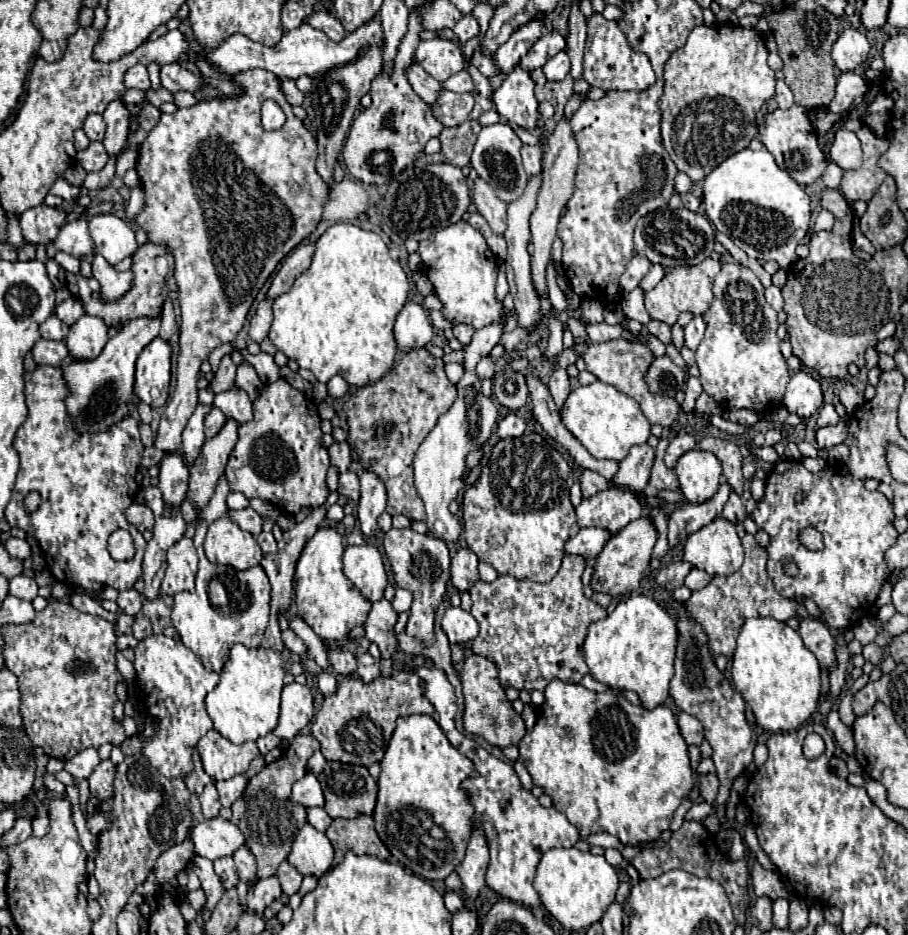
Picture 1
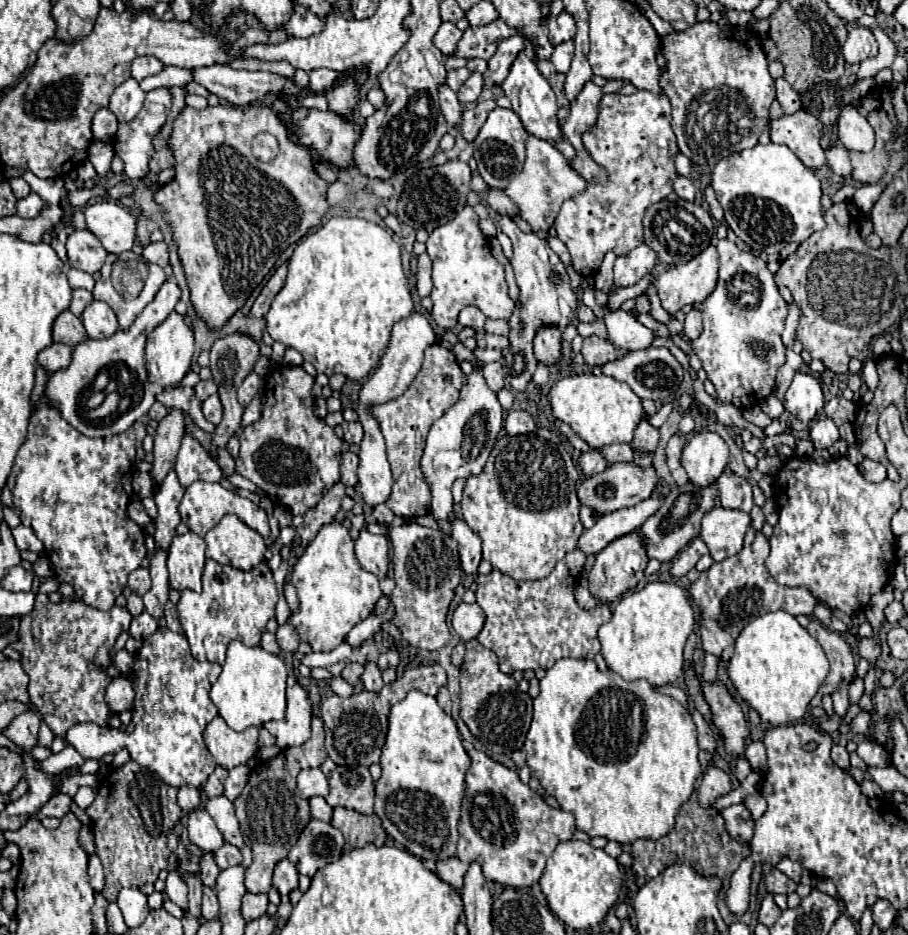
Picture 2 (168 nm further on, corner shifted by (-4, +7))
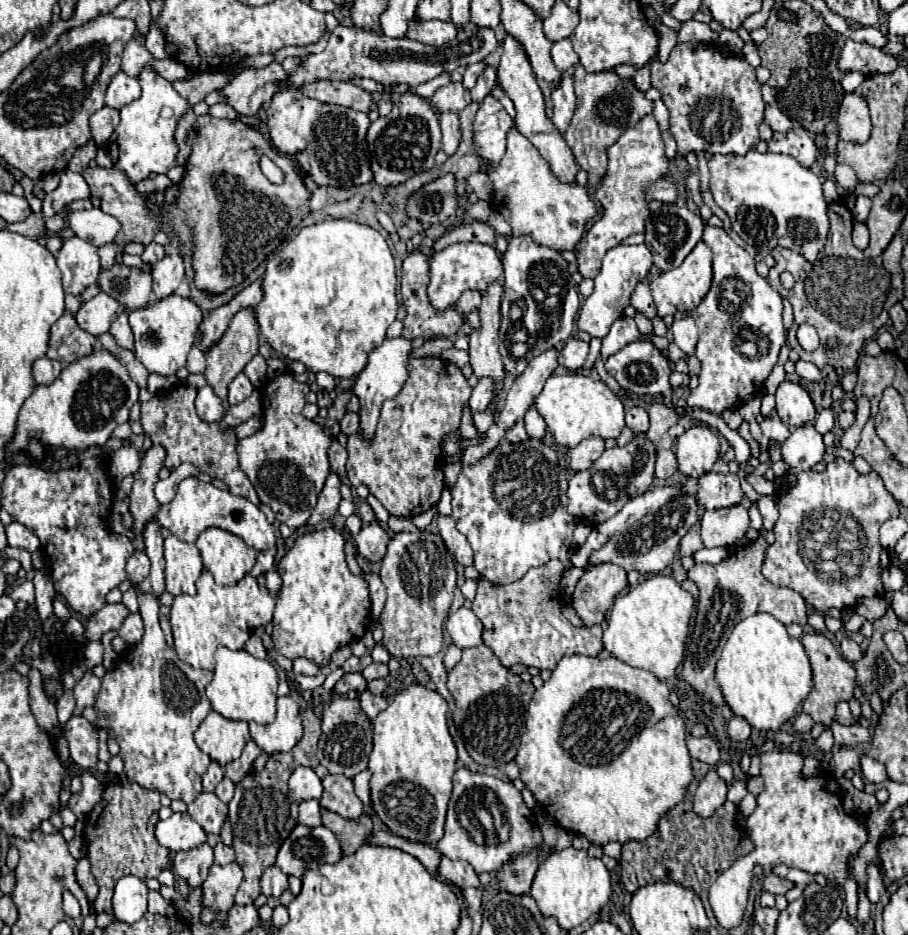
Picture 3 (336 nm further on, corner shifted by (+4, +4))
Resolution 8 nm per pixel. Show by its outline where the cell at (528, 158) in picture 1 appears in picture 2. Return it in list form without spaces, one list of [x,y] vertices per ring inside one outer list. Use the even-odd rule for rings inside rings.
[[[528,136],[524,170],[518,176],[514,176],[514,180],[508,184],[504,192],[518,204],[522,218],[532,226],[532,230],[538,232],[540,228],[548,230],[554,224],[554,218],[562,202],[580,194],[584,188],[586,180],[570,168],[566,158],[556,148],[552,148],[550,142],[540,140],[536,136]]]

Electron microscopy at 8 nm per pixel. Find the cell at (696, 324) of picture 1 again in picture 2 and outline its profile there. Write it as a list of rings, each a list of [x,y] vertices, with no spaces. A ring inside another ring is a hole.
[[[692,308],[686,314],[686,322],[684,322],[684,336],[688,340],[696,340],[702,334],[702,312]]]

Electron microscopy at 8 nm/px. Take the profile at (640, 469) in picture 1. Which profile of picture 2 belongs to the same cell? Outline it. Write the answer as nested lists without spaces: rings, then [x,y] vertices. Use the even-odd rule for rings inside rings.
[[[642,420],[634,432],[634,440],[632,440],[632,448],[642,452],[642,454],[654,454],[656,446],[658,446],[660,434],[654,426],[648,424],[648,420]]]

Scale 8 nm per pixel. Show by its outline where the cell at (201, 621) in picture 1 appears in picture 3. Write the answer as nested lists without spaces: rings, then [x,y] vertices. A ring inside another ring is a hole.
[[[202,571],[198,583],[196,583],[198,593],[194,597],[190,595],[178,595],[174,597],[172,603],[172,613],[170,613],[170,625],[174,633],[174,649],[182,661],[196,669],[214,669],[214,651],[218,647],[228,647],[228,649],[244,649],[244,643],[252,635],[256,627],[262,627],[272,621],[272,611],[274,611],[274,597],[268,593],[266,587],[260,587],[252,575],[246,575],[240,579],[236,585],[230,587],[220,587],[214,583],[214,577],[208,571]]]

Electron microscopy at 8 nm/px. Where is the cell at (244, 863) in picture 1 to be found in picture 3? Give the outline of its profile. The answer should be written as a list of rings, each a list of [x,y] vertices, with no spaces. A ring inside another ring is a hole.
[[[200,793],[190,805],[188,815],[206,831],[220,833],[220,827],[228,815],[228,805],[222,803],[214,793]]]

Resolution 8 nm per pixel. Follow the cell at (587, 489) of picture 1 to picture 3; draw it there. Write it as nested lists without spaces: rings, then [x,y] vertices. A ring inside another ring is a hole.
[[[584,439],[578,447],[570,449],[570,467],[572,471],[588,469],[604,453],[604,439]]]

